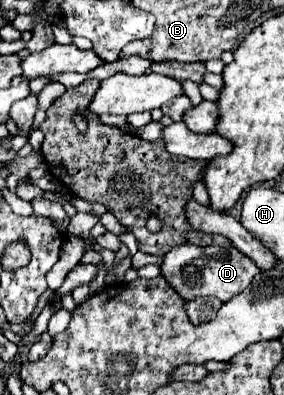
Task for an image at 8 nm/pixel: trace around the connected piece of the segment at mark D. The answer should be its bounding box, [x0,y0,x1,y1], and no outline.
[161,244,259,302]

